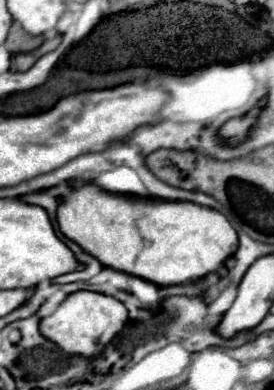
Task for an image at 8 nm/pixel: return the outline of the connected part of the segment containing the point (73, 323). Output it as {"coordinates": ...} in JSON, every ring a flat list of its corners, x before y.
{"coordinates":[[76,291,68,295,52,315,40,321,40,333,56,343,64,353,96,359,102,355,104,347,120,333,126,321,128,311,118,299,92,291]]}

